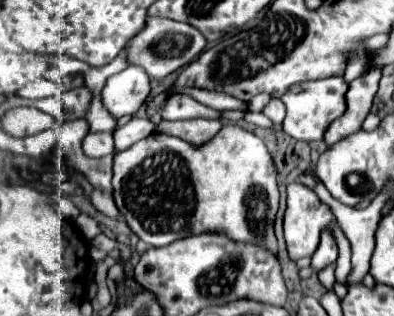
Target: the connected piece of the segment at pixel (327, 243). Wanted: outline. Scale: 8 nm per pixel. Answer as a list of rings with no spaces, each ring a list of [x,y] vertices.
[[[324,231],[322,239],[320,239],[320,245],[318,245],[316,253],[312,255],[312,269],[322,271],[328,265],[336,263],[336,259],[338,259],[338,247],[336,247],[332,235],[328,231]]]

